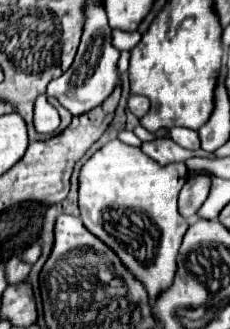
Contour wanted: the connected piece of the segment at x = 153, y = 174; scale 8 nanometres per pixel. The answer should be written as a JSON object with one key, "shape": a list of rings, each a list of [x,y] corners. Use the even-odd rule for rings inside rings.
{"shape":[[[119,139],[103,145],[81,167],[79,209],[83,225],[109,245],[125,269],[141,281],[151,305],[173,285],[177,273],[177,253],[189,227],[177,209],[177,197],[185,181],[187,167],[183,163],[163,167],[141,149],[125,145]]]}

